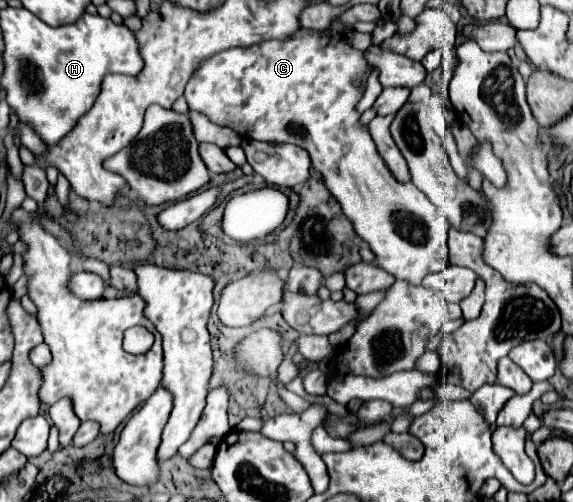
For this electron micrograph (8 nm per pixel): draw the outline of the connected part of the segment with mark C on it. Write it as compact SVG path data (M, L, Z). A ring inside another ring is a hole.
M300 27L292 37L284 39L284 41L276 41L276 39L270 39L270 41L264 41L264 43L258 43L258 45L252 45L252 47L234 47L234 49L228 49L228 51L222 51L222 53L216 53L214 57L210 59L204 59L198 69L194 69L188 85L186 85L186 101L188 101L188 107L192 111L198 111L202 115L206 115L212 123L216 125L222 125L222 127L230 127L234 129L240 137L244 139L256 139L256 141L268 141L268 143L294 143L302 149L306 149L310 153L310 159L312 159L312 167L314 171L322 177L322 181L326 183L328 191L338 199L344 215L354 223L354 229L356 233L360 233L360 237L372 247L374 255L376 255L376 265L382 267L384 271L392 273L396 279L404 279L412 285L418 285L424 275L428 273L434 273L434 271L442 271L446 265L448 265L448 229L450 229L450 223L446 217L438 215L434 203L412 183L402 183L402 181L396 181L396 177L392 177L392 171L384 165L384 159L380 157L380 153L376 151L376 145L368 133L368 127L362 125L360 121L360 111L356 109L358 101L362 99L364 95L364 89L358 85L358 83L364 83L370 75L370 69L372 65L366 61L364 57L364 51L358 51L354 49L348 39L344 35L336 35L332 33L330 29L322 29L322 31L314 31L314 29L304 29Z

